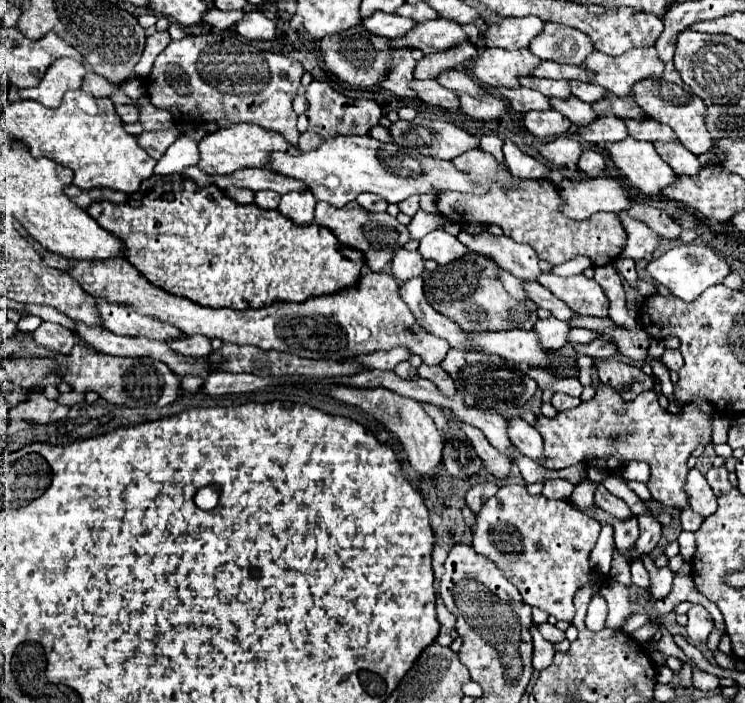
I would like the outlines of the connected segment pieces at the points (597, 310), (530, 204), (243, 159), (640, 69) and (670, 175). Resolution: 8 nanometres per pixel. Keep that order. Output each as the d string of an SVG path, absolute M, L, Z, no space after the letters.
M543 273L539 283L563 299L573 311L577 311L577 315L607 317L609 299L595 279L587 279L585 275L557 277L553 273Z
M471 149L465 155L461 153L461 157L455 157L451 163L469 179L485 179L489 183L489 189L483 195L457 191L437 193L439 213L453 223L499 225L507 237L517 243L529 243L537 251L539 259L547 259L553 265L577 255L587 255L593 265L607 265L625 247L627 233L625 229L621 229L621 221L617 221L617 215L597 213L585 221L573 221L565 217L561 211L561 207L565 205L563 197L559 189L547 179L515 179L515 185L507 187L507 179L513 179L513 175L507 171L505 163L481 149Z
M237 123L237 125L229 125L223 127L215 133L205 135L199 141L199 153L201 153L201 161L197 163L197 167L205 173L213 173L213 175L229 175L237 169L243 167L263 167L269 153L271 151L287 151L287 153L299 153L299 149L291 147L279 133L267 131L267 129L259 129L259 125L249 125L249 123Z
M641 47L629 49L621 57L609 57L595 51L593 57L587 57L585 69L595 73L593 83L615 93L617 97L625 97L637 81L663 77L665 63L659 59L655 47Z
M627 137L625 141L607 143L607 151L617 169L643 195L661 195L665 187L677 181L673 169L659 157L651 143Z

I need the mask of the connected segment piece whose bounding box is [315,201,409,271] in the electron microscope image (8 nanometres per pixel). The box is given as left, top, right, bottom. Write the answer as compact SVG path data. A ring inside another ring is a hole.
M319 201L315 207L315 223L327 227L343 245L359 249L365 255L367 267L371 267L373 271L381 271L393 259L393 253L397 253L397 249L401 249L409 239L407 227L401 225L395 217L391 217L389 213L369 213L367 209L361 209L361 205L357 205L355 201L341 209Z

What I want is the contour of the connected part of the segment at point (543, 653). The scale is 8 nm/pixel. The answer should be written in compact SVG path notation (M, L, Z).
M535 625L531 627L531 635L533 635L533 669L543 671L547 665L551 665L555 649L553 649L553 643L549 643L541 637L541 633L537 631Z

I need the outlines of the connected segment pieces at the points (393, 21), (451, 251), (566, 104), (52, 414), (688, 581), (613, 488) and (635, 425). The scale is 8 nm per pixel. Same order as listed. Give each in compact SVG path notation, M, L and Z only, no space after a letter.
M381 11L363 19L363 23L365 23L365 29L369 29L369 33L381 35L387 39L401 39L405 37L405 33L409 33L417 25L417 21L413 19L405 19L401 15L381 13Z
M435 229L431 233L427 233L421 243L419 243L419 253L425 259L433 259L439 265L445 265L453 259L463 257L465 253L469 253L469 249L465 245L461 245L453 235L445 233L443 229Z
M569 97L569 99L551 99L551 107L555 111L559 111L561 115L565 115L575 127L585 127L591 121L597 119L597 113L591 109L589 103L581 103L577 97Z
M33 391L25 401L15 405L13 409L9 409L11 419L25 419L25 421L33 421L33 423L53 423L53 421L65 417L65 413L69 413L67 405L51 401L39 391Z
M677 575L673 581L671 593L655 603L655 611L651 613L651 621L657 619L657 615L669 613L677 603L681 601L691 601L691 603L707 603L707 599L695 589L691 575Z
M607 477L605 479L605 489L609 489L613 495L621 497L629 509L633 509L633 515L639 515L639 513L647 513L649 509L643 505L643 501L625 485L623 479L617 479L617 477Z
M601 387L597 389L595 397L591 401L583 401L579 407L569 409L569 411L561 411L557 413L557 417L547 419L543 415L537 417L535 429L543 435L545 441L545 457L547 457L547 467L549 469L563 469L563 467L571 467L579 461L587 461L587 465L595 465L607 471L613 469L621 469L625 463L629 461L647 461L647 465L651 467L651 479L647 483L651 495L665 505L671 505L673 509L687 509L689 507L689 495L685 491L687 485L687 459L693 453L695 447L705 447L711 443L711 425L713 425L713 413L703 413L701 407L697 403L687 403L681 413L673 415L665 409L659 407L657 403L657 395L654 390L645 391L633 401L623 401L615 389L611 387Z

